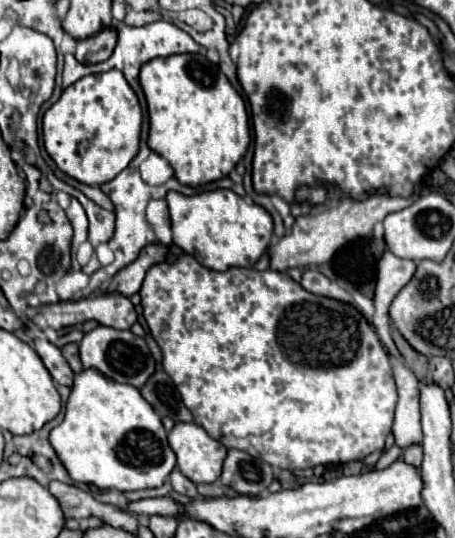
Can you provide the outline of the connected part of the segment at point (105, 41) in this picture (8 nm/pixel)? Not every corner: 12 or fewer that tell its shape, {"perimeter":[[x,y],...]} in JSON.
{"perimeter":[[108,26],[78,40],[76,60],[98,64],[112,56],[116,32]]}

